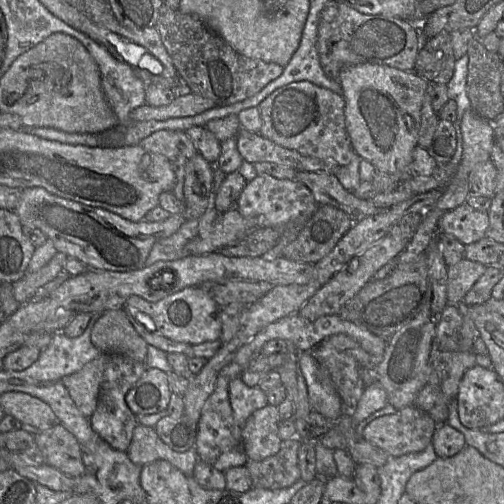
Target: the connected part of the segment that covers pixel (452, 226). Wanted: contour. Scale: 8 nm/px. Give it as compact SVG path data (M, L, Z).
M464 203L443 214L439 220L438 233L452 235L464 245L469 245L484 238L488 227L488 212L476 210Z

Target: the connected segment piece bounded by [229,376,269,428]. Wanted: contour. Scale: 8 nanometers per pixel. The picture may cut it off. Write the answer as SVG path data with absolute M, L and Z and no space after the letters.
M240 376L230 381L229 398L234 420L240 428L256 410L269 404L266 393L259 386L246 385Z

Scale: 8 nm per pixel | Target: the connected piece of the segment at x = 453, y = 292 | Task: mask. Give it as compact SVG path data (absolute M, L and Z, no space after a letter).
M462 259L457 264L448 267L447 299L448 304L462 303L465 295L484 274L487 266L484 264Z

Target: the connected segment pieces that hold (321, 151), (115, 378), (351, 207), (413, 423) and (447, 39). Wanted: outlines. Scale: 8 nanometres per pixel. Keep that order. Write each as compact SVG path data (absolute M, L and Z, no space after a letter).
M297 81L276 89L258 107L262 117L260 134L263 137L302 155L339 166L352 161L355 151L346 128L342 95L309 81Z
M106 354L106 365L99 387L97 406L89 420L93 431L115 450L127 451L133 430L138 424L136 415L125 402L125 395L147 368L145 362L138 362L120 354Z
M297 171L296 180L304 183L319 205L329 204L346 212L353 222L376 215L386 208L375 206L370 200L357 198L345 189L334 172Z
M407 406L367 425L362 437L390 456L422 452L433 440L439 424L416 406Z
M441 32L430 39L424 39L414 71L430 84L447 84L453 77L455 62L451 35Z

